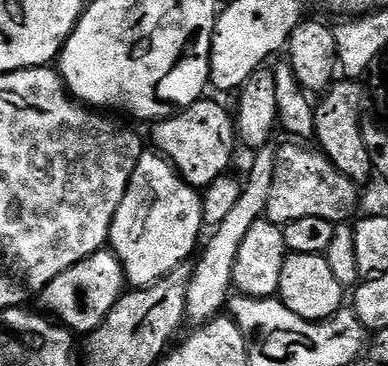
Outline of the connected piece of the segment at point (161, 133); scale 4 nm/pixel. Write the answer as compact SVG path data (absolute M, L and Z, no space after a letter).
M202 98L191 106L174 111L173 115L165 117L156 125L153 136L157 139L156 147L164 150L171 157L174 165L183 173L186 180L198 190L204 190L215 178L226 175L230 171L229 163L233 160L233 151L239 148L235 116L217 100Z

